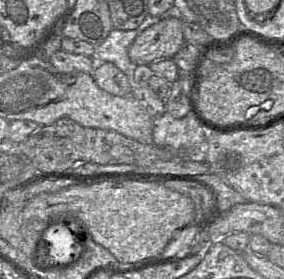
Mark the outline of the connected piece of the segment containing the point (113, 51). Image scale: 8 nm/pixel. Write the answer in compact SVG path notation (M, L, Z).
M144 27L132 30L112 29L106 39L95 46L92 58L97 63L111 62L116 65L129 79L130 84L134 80L136 68L128 55L128 49Z

